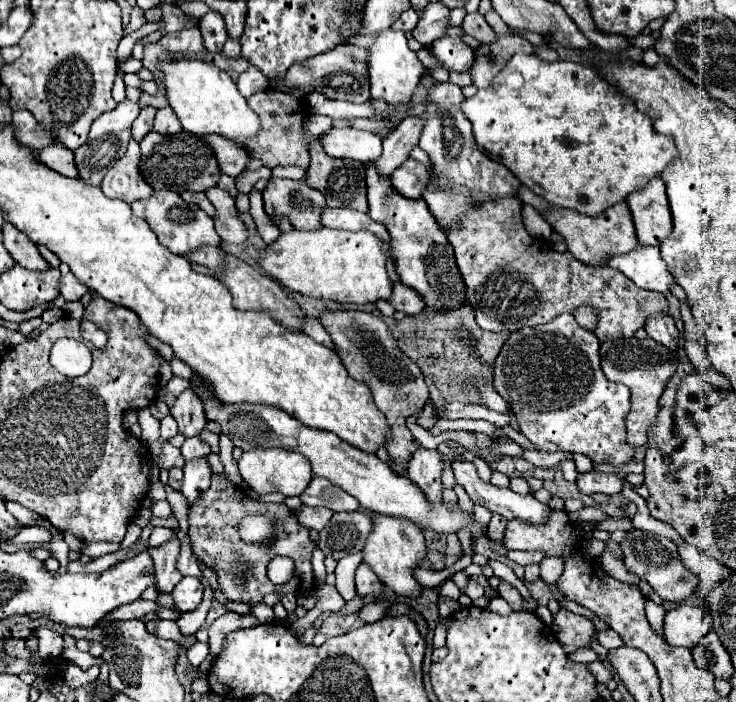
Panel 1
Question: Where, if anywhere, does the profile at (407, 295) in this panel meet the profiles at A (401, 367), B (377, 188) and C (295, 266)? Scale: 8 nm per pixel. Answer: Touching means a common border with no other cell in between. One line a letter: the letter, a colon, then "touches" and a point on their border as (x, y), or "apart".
A: apart
B: touches (415, 291)
C: touches (391, 291)

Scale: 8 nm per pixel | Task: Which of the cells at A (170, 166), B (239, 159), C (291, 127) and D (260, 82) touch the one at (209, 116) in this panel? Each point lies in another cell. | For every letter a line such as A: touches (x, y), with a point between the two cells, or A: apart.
A: touches (192, 132)
B: touches (224, 138)
C: touches (257, 117)
D: touches (239, 90)

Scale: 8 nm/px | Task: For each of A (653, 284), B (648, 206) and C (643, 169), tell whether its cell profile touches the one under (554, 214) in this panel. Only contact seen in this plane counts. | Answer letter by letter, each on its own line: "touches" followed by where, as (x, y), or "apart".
A: touches (621, 254)
B: touches (633, 222)
C: touches (584, 213)

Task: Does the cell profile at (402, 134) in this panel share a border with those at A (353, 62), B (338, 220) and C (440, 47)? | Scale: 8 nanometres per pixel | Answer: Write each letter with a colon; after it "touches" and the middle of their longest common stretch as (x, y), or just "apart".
A: apart
B: apart
C: apart

